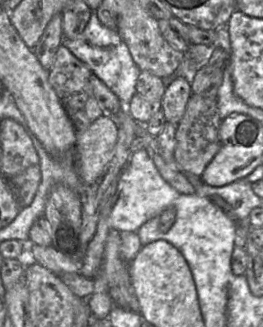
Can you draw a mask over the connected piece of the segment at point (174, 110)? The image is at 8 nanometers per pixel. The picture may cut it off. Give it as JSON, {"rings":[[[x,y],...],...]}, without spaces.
{"rings":[[[174,75],[162,98],[162,110],[168,123],[179,124],[191,95],[191,83],[180,75]]]}

